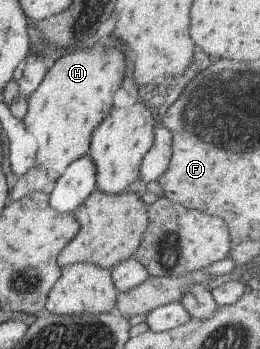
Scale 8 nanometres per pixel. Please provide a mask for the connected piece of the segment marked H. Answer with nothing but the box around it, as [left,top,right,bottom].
[21,48,125,193]

